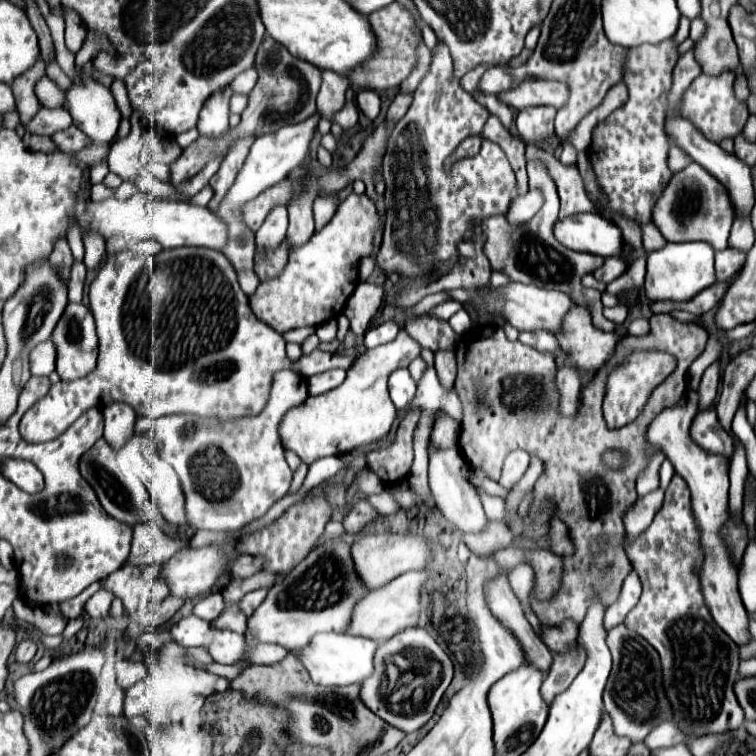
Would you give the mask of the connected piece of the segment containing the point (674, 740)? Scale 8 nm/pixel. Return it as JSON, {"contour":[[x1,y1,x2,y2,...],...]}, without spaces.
{"contour":[[661,722,645,738,645,746,649,750,669,748,669,746,679,744,679,742,685,742,685,738,681,738,681,734,677,734,677,726,673,726,673,722]]}

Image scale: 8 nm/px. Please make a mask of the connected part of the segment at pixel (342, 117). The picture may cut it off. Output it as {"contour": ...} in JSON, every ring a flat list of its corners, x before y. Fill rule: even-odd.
{"contour":[[347,102,339,112,333,114,331,122,339,124,341,128,347,130,347,128,353,128,353,126,357,124,357,118,359,118,359,110,357,110,357,114,355,114,355,102]]}

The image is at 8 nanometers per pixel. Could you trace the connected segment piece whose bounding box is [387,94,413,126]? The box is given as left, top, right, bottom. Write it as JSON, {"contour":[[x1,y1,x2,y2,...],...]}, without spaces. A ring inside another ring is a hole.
{"contour":[[397,94,397,98,393,100,393,104,391,104,389,110,387,110,387,122,389,122,391,126,397,124,397,122,405,116,411,100,413,100,411,94]]}

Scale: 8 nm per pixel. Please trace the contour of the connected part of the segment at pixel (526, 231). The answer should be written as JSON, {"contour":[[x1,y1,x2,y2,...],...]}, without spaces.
{"contour":[[531,160,527,162,527,172,529,172,529,188,539,188,543,192,543,206,541,210,521,226,517,226,511,236,509,236,509,254,505,258,503,274,509,276,511,280,523,282,523,284,533,284,545,290,559,290,569,294,573,301,589,308,593,320,593,325,601,330,615,330,617,324,603,316,603,305,601,302,602,293,596,289,583,288,581,276,595,272,601,264,603,258,587,252,575,252,557,242,553,228,557,224,557,214,559,214,559,196,553,178,549,176,545,164,541,160]]}

